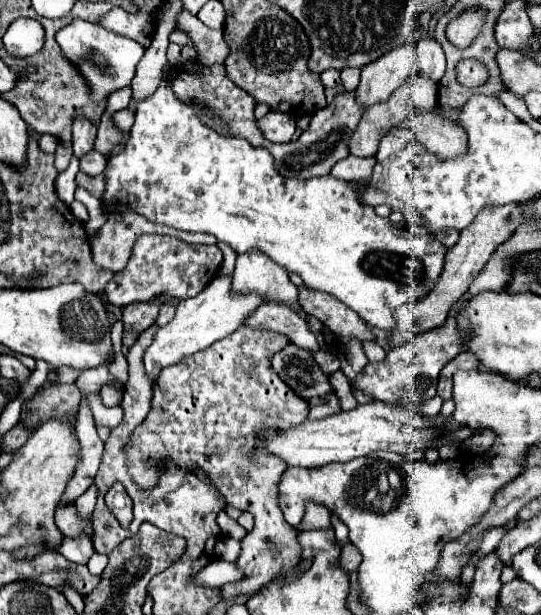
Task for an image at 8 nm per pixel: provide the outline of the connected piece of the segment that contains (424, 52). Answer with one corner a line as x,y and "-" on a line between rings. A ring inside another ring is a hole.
424,35
418,41
414,71
426,73
426,75
434,77
434,81
440,81
444,69
446,69
446,57
444,57
442,45
432,35

